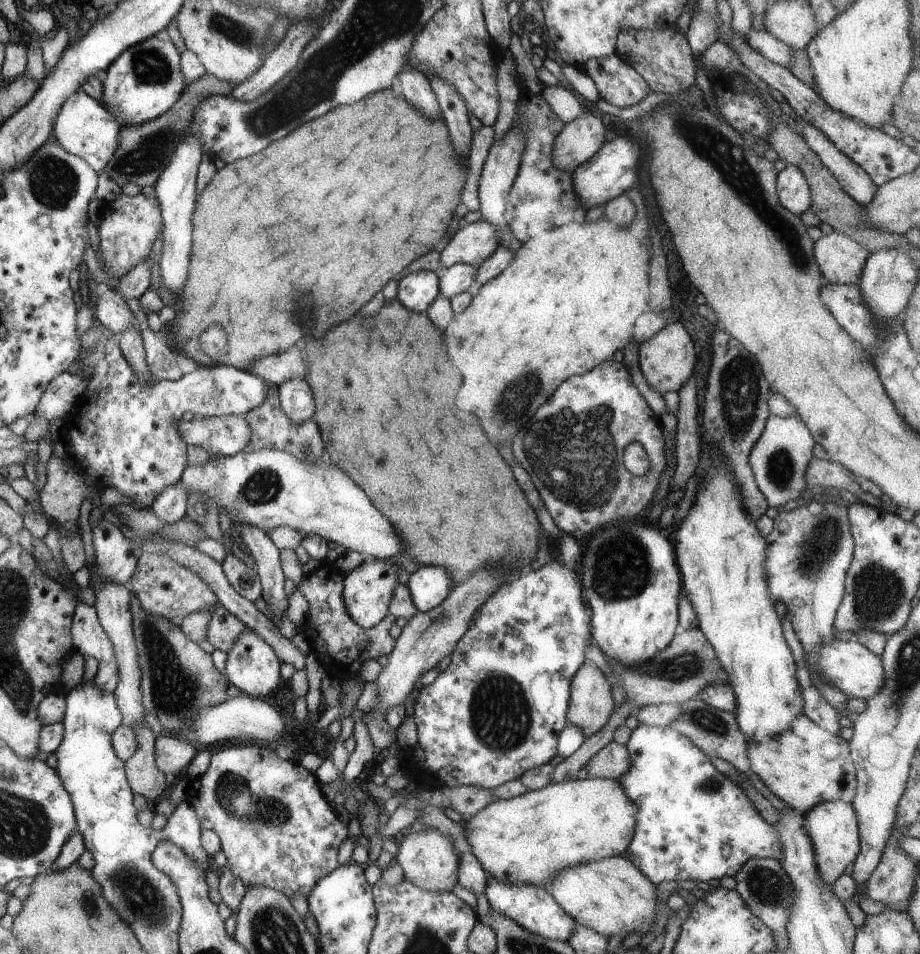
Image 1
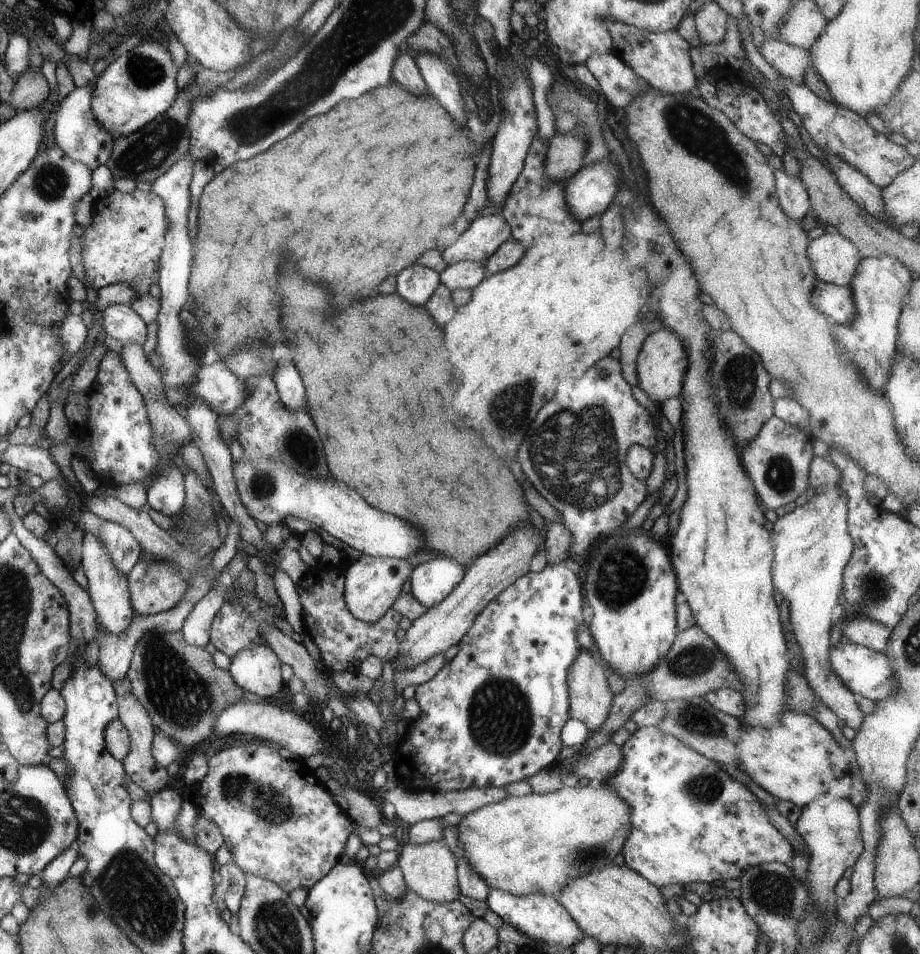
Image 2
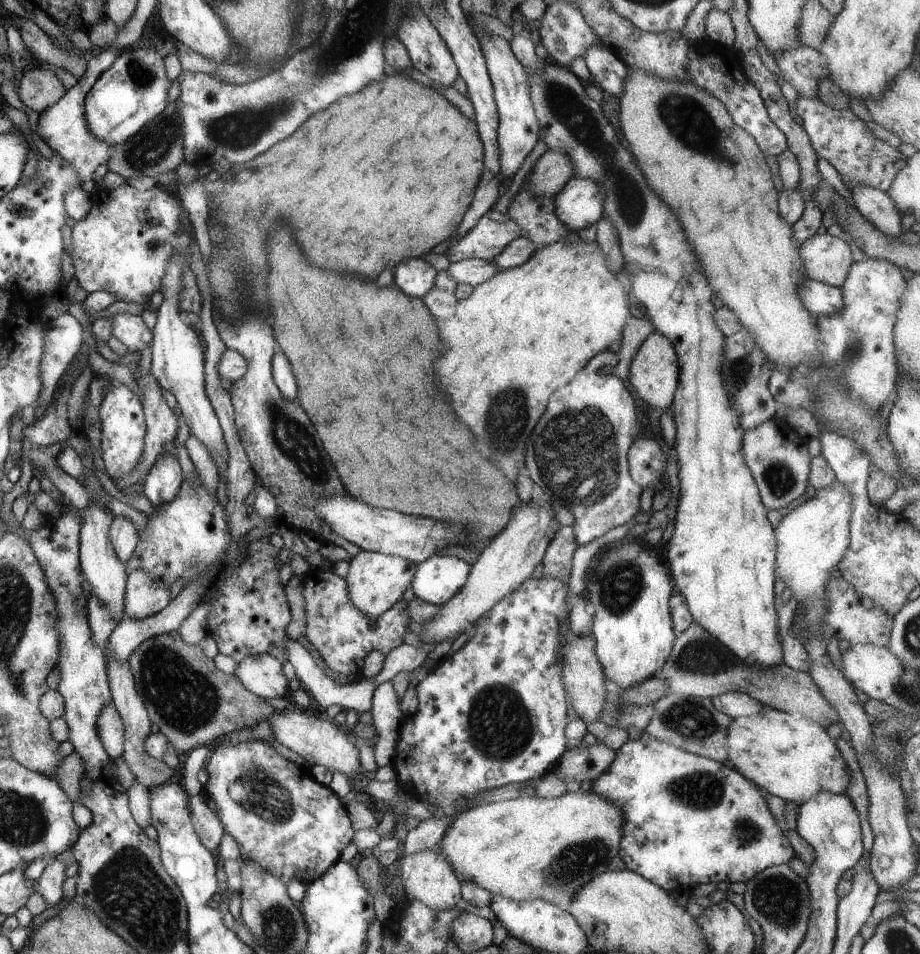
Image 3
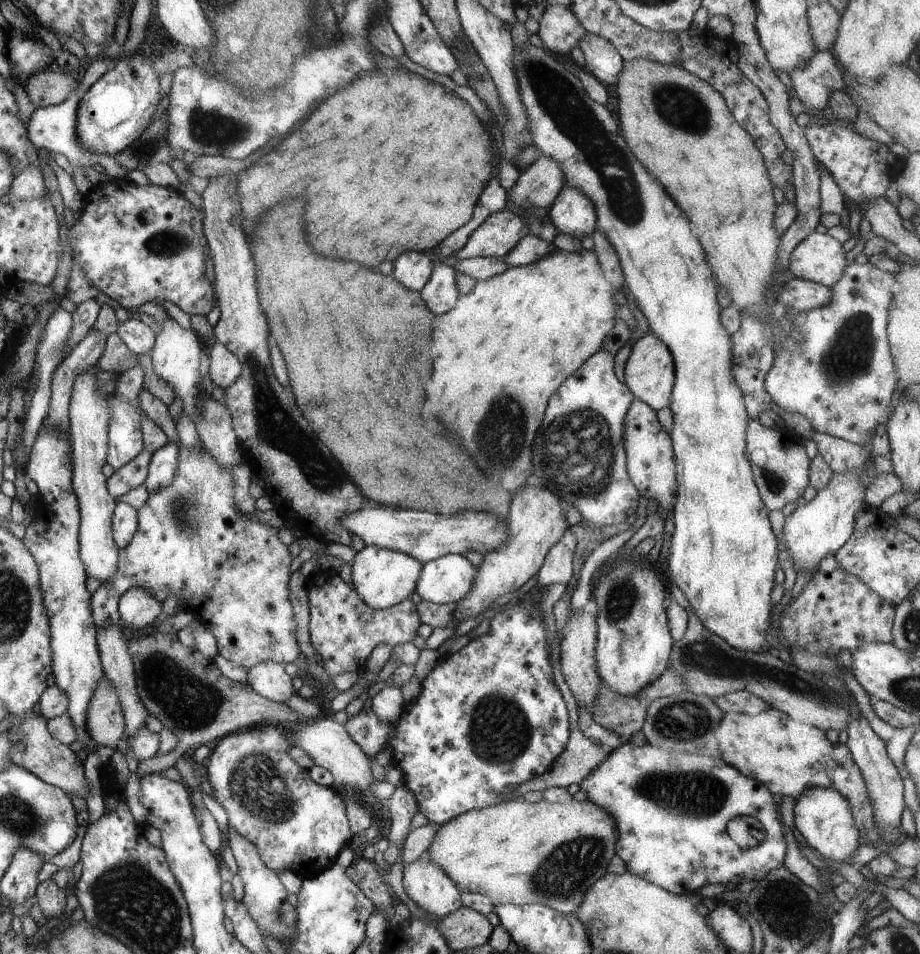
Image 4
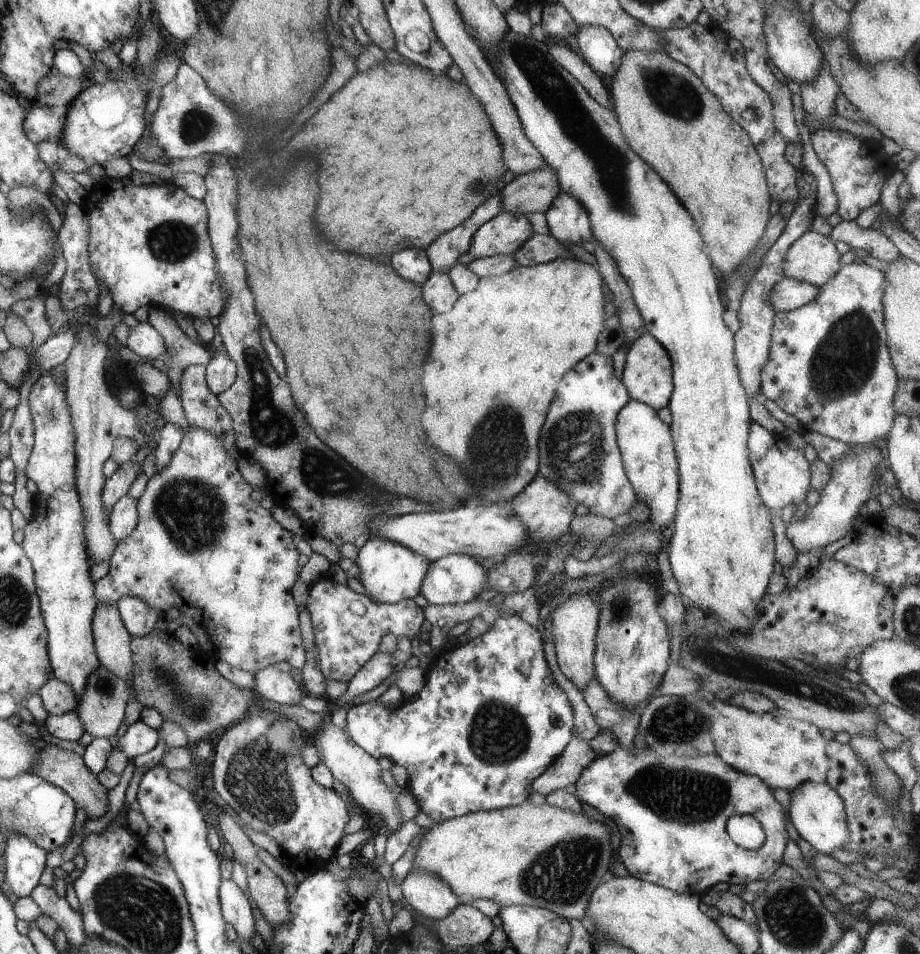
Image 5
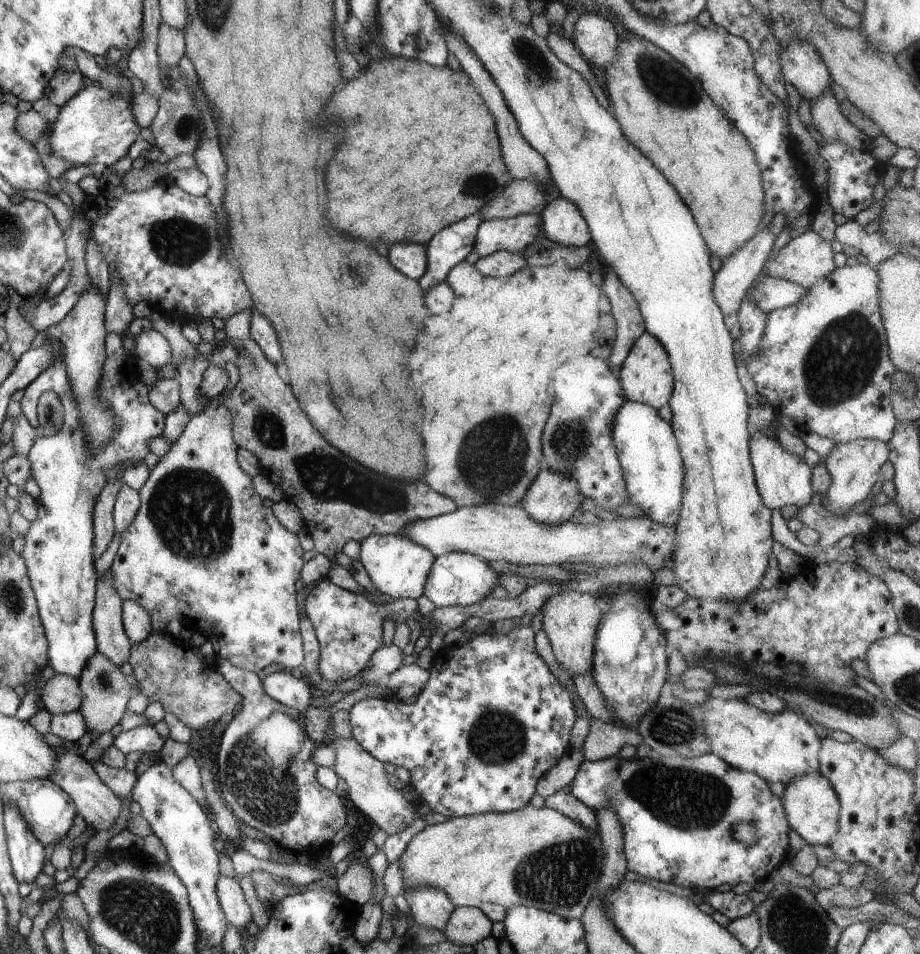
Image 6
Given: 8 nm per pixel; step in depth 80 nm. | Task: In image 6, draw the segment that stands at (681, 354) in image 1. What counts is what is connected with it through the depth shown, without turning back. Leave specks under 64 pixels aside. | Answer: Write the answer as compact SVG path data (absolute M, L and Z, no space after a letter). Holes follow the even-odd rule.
M648 331L642 333L632 345L617 376L628 401L644 403L657 410L669 403L673 391L673 372L668 353L662 343Z

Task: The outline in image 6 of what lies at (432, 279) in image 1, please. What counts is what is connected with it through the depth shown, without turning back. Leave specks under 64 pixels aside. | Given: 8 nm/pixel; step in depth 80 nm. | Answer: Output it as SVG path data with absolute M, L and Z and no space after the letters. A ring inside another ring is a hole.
M398 242L390 248L388 260L404 276L418 280L427 270L425 246L420 243Z

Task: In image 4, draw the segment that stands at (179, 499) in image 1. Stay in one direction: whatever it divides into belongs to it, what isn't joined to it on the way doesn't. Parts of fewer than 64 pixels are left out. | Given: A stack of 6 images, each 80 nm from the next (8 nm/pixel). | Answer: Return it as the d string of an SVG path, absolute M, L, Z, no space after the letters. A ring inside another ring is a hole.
M166 440L165 446L153 452L150 459L149 471L143 482L149 494L160 487L168 486L176 476L178 466L178 444L172 440Z

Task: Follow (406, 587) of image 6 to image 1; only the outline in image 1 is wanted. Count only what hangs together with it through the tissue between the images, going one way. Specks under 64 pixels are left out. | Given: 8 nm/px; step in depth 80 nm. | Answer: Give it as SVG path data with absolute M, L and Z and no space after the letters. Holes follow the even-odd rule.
M365 558L352 572L345 574L343 597L350 618L369 629L376 626L388 613L398 582L397 565L391 560Z

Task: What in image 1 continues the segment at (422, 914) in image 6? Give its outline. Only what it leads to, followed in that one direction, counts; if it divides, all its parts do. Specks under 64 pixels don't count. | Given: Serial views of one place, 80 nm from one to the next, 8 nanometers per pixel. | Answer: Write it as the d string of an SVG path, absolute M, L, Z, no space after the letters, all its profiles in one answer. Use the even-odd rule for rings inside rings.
M427 828L426 831L403 832L396 840L399 849L395 855L394 865L402 868L406 881L413 882L425 891L452 893L457 884L460 859L451 839L436 829Z

